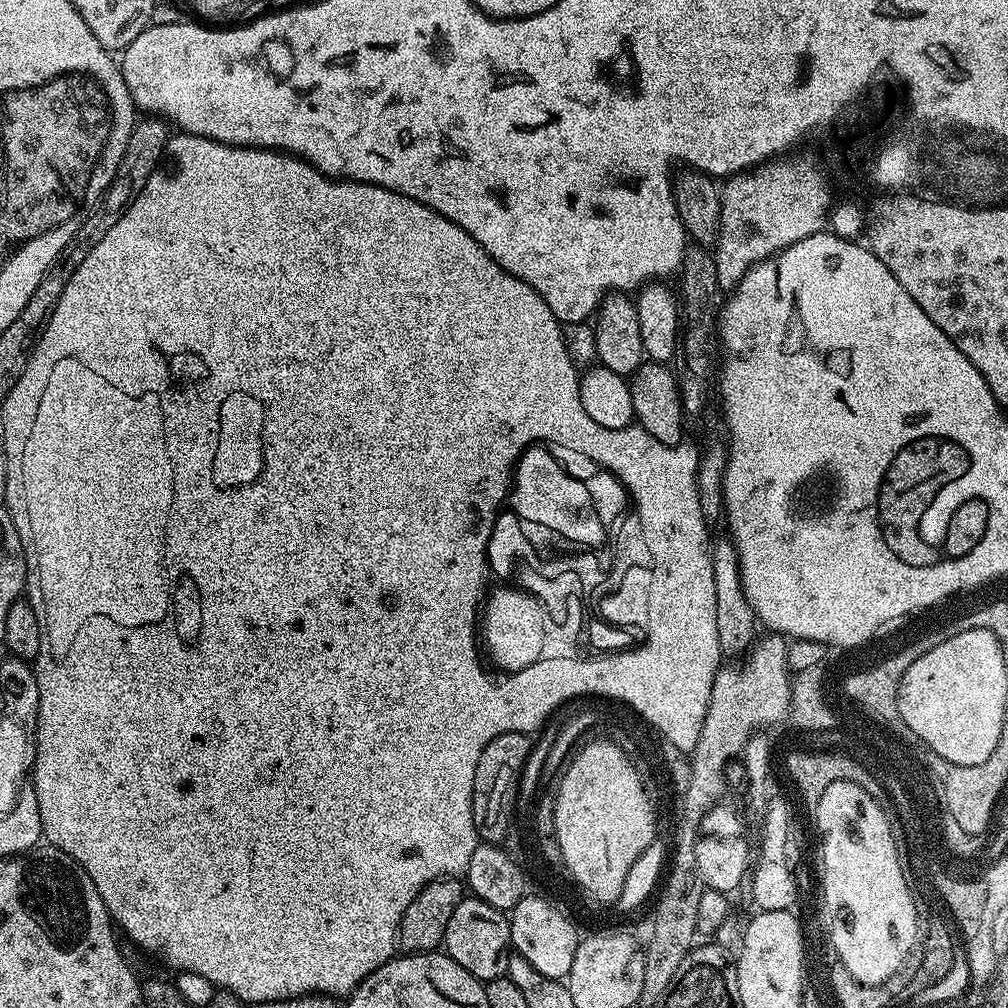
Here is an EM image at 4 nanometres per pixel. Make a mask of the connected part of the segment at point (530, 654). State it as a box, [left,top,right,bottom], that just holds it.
[482,592,574,668]

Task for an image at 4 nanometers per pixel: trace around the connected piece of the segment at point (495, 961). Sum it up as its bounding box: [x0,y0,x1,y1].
[443,895,513,982]

